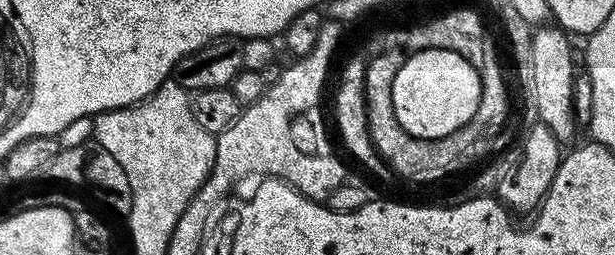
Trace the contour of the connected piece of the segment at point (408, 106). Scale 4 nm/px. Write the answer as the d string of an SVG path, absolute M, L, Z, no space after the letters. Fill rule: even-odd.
M428 47L412 52L406 58L404 65L397 72L393 80L393 111L396 112L397 123L405 131L422 140L437 140L441 136L447 136L458 128L465 126L472 119L478 109L478 101L481 99L483 83L480 78L480 70L470 65L467 57L457 55L453 51L445 51L442 47Z

